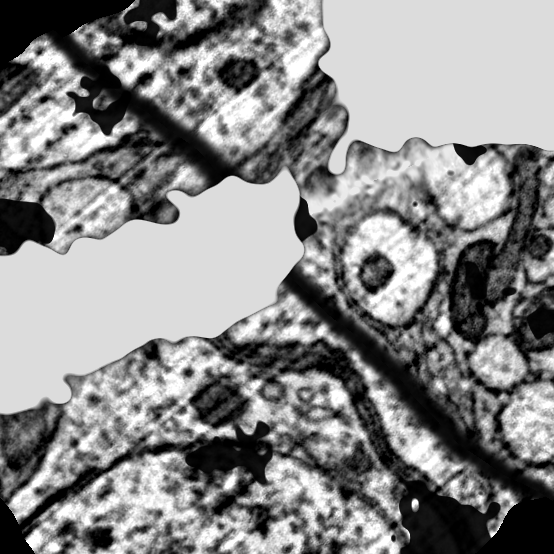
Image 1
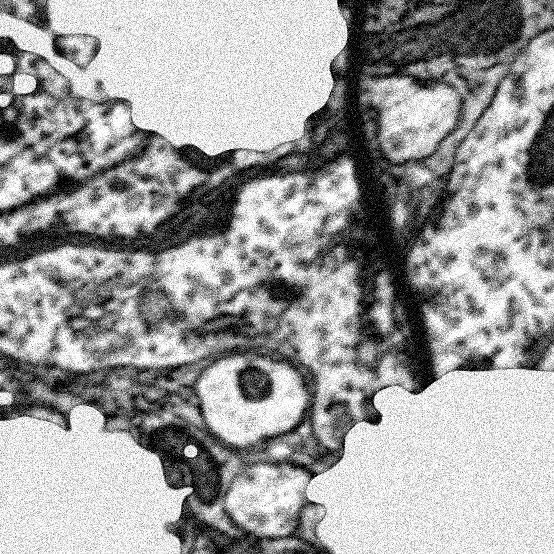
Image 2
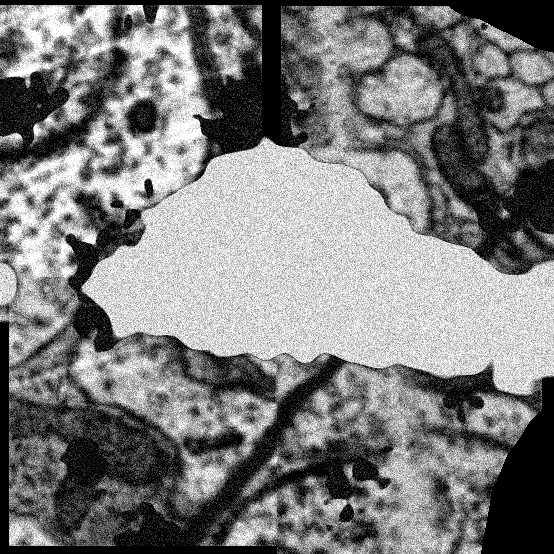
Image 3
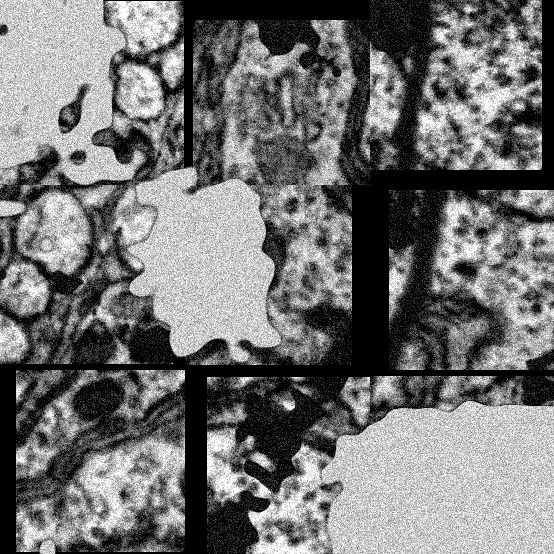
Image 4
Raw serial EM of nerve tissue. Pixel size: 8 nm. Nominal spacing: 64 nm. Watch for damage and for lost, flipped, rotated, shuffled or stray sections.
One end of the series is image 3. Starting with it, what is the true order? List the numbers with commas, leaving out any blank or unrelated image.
3, 1, 2, 4

